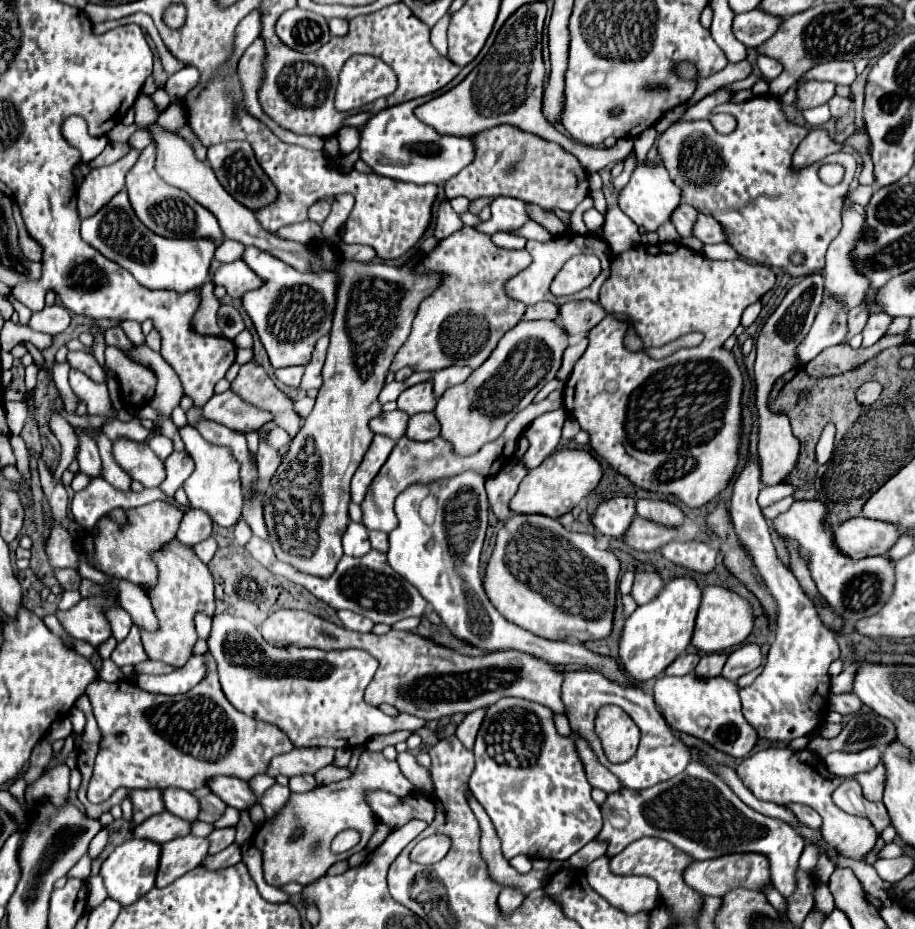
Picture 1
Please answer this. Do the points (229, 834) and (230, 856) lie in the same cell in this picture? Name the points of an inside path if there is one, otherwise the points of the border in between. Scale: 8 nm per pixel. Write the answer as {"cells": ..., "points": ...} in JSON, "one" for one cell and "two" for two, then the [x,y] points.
{"cells":"two","points":[[209,853],[220,853],[221,851],[223,851],[223,849],[226,849],[229,845],[232,845],[235,842]]}

